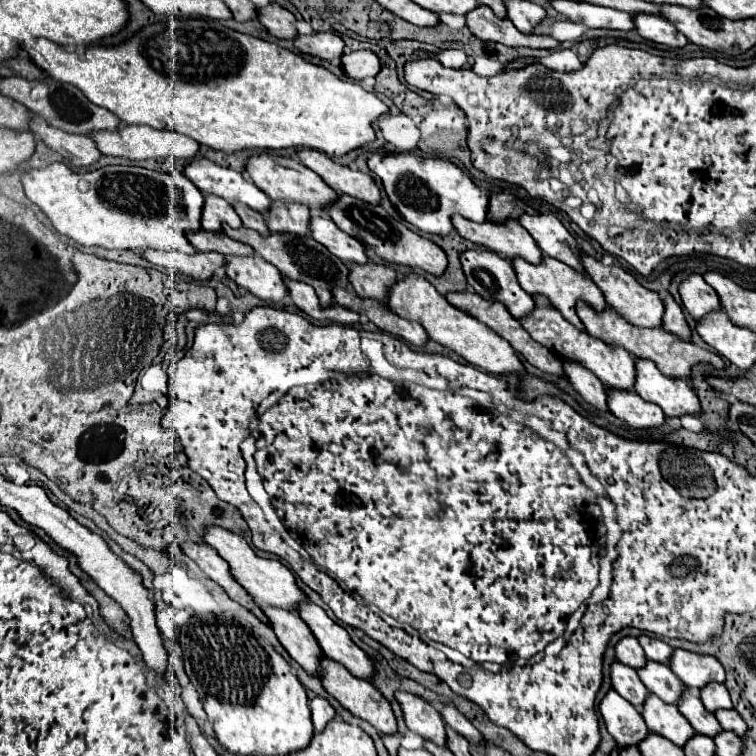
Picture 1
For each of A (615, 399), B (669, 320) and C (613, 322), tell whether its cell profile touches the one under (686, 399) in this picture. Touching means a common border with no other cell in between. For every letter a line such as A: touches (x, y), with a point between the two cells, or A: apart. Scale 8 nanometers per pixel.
A: touches (648, 401)
B: apart
C: touches (661, 370)

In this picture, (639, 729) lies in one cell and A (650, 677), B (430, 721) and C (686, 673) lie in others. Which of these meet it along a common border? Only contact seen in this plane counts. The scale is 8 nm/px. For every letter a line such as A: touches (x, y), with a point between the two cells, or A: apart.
A: apart
B: apart
C: apart

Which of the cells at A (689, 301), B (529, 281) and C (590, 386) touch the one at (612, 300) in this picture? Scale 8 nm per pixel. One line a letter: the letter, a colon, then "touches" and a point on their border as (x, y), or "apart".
A: apart
B: touches (597, 286)
C: apart

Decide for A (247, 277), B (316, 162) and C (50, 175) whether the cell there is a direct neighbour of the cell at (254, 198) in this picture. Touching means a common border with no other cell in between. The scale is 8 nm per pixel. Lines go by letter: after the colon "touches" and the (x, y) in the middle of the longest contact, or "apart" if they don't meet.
A: apart
B: apart
C: touches (192, 182)

